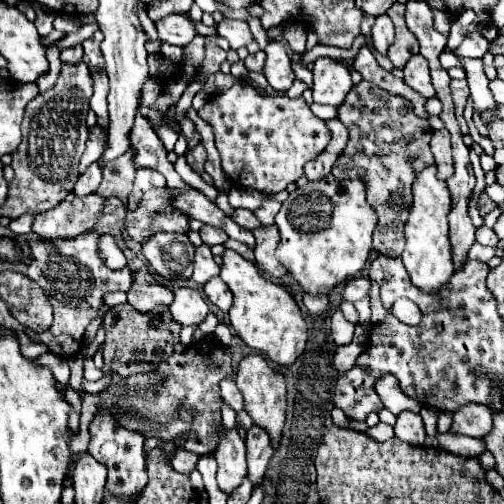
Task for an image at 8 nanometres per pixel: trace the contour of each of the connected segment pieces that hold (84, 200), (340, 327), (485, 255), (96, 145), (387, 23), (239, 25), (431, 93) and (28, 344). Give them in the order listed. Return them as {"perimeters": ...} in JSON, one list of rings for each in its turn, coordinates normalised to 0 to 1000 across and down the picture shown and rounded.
{"perimeters":[[[[137,383],[133,395],[125,395],[125,403],[117,403],[109,415],[69,427],[62,458],[89,478],[145,474],[188,446],[204,423],[204,403],[208,395],[188,383],[173,391],[149,391]]],[[[665,613],[661,629],[657,629],[657,665],[661,665],[661,677],[669,685],[688,685],[696,677],[696,669],[700,669],[700,653],[704,653],[704,645],[692,641],[681,629],[677,613]]],[[[946,478],[938,482],[938,490],[931,498],[931,514],[946,514],[946,518],[958,518],[958,522],[966,522],[978,506],[982,506],[978,490],[962,490],[962,486],[946,482]]],[[[185,252],[181,256],[181,268],[173,276],[173,296],[161,312],[161,323],[157,323],[157,343],[165,343],[181,323],[196,319],[200,308],[204,308],[204,288],[208,288],[208,264],[200,252]]],[[[768,30],[748,34],[744,50],[736,54],[736,81],[756,109],[768,109],[768,97],[780,85],[780,42]]],[[[442,38],[438,46],[431,46],[431,65],[454,81],[458,97],[474,97],[502,81],[490,46],[478,38]]],[[[819,109],[812,117],[812,125],[800,137],[804,145],[804,165],[812,173],[819,173],[827,185],[835,185],[839,192],[863,192],[863,177],[855,169],[855,153],[851,153],[851,133],[839,109]]],[[[32,661],[30,669],[36,671],[44,704],[54,710],[71,712],[77,704],[95,698],[89,685],[62,677],[52,661]]]]}

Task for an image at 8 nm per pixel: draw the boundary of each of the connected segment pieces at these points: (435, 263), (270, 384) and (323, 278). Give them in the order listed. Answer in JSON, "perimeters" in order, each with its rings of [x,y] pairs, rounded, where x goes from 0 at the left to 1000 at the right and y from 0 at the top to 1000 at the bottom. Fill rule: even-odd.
{"perimeters":[[[[863,327],[843,331],[819,363],[819,407],[800,454],[808,486],[796,506],[819,565],[827,565],[839,577],[879,569],[899,546],[899,510],[895,510],[891,446],[887,446],[891,419],[895,419],[895,387],[887,363],[863,351]]],[[[502,700],[502,704],[490,704],[478,712],[470,744],[466,744],[466,760],[482,784],[482,804],[486,804],[482,812],[494,819],[494,827],[502,831],[506,843],[526,847],[526,855],[538,863],[538,883],[550,887],[554,871],[558,871],[562,835],[565,835],[565,808],[569,808],[569,800],[565,800],[565,752],[554,740],[546,740],[518,704]]],[[[645,347],[573,383],[546,431],[546,446],[558,462],[550,514],[605,577],[641,581],[661,577],[724,530],[748,423],[724,395],[720,355],[673,359],[661,347]]]]}

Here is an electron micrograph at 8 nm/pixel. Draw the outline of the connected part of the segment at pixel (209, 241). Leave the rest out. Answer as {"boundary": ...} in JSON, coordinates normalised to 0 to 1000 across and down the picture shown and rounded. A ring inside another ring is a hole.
{"boundary":[[[403,446],[403,454],[395,458],[399,462],[399,474],[407,486],[423,490],[423,486],[442,486],[450,478],[450,466],[442,458],[435,458],[431,450],[419,450],[419,446]]]}

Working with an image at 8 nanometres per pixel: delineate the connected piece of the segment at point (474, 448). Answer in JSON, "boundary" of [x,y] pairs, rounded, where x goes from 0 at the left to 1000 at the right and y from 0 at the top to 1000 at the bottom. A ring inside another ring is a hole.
{"boundary":[[[895,855],[871,863],[867,875],[875,891],[895,895],[903,903],[919,903],[919,907],[946,907],[950,899],[962,895],[958,871],[935,871],[927,863],[895,863]]]}

